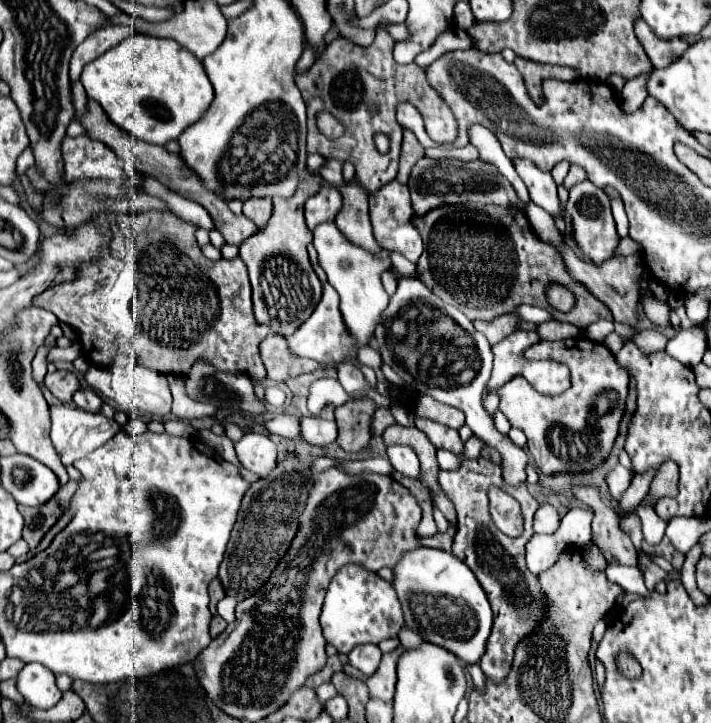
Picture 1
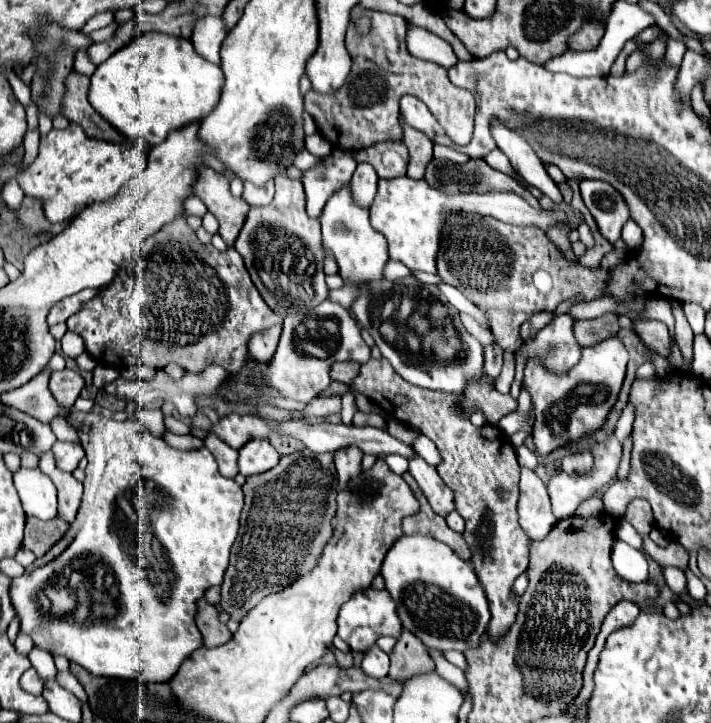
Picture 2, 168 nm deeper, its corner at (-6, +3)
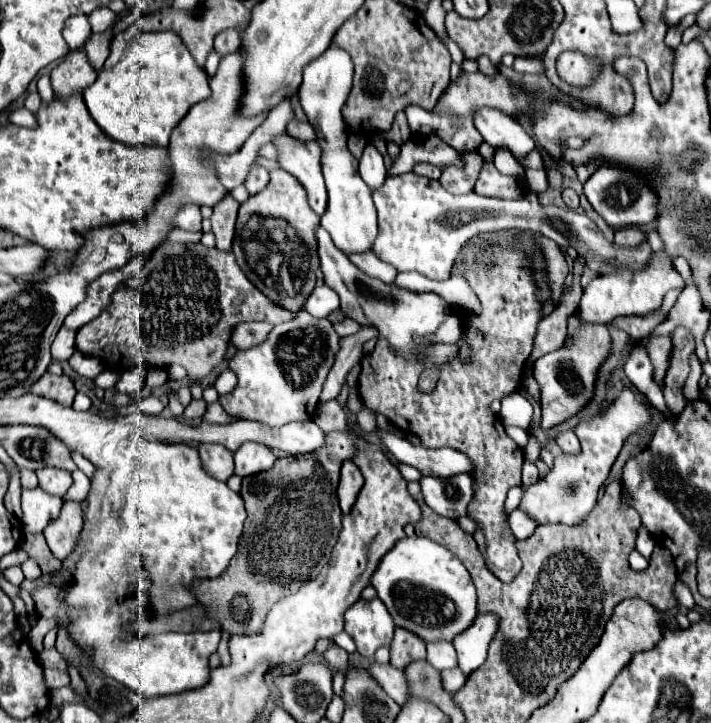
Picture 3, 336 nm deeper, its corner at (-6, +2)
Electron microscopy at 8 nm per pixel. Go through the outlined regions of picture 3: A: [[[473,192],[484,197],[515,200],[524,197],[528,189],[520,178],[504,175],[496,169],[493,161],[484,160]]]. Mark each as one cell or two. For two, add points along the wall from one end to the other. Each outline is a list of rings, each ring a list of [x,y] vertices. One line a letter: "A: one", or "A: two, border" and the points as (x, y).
A: one

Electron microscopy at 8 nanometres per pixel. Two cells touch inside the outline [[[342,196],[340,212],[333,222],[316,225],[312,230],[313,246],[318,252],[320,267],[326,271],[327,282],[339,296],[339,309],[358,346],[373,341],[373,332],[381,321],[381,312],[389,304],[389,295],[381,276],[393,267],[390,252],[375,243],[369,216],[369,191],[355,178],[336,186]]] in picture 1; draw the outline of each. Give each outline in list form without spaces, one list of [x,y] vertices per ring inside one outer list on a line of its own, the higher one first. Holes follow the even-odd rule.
[[[355,178],[336,186],[342,196],[340,212],[334,223],[352,243],[366,251],[380,252],[381,247],[375,243],[369,216],[369,191]]]
[[[324,222],[312,230],[313,246],[318,252],[320,267],[326,271],[327,282],[339,296],[339,309],[358,346],[365,346],[373,341],[373,332],[381,321],[381,312],[389,304],[389,295],[383,287],[381,276],[393,267],[390,252],[366,251],[348,240],[334,222]]]

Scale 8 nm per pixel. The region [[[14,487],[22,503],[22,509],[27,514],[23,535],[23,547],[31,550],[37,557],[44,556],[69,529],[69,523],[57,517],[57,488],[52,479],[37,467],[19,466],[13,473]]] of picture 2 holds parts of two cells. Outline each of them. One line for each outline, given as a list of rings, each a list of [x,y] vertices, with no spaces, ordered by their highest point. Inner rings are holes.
[[[19,466],[13,482],[27,517],[43,521],[57,517],[57,488],[40,468]]]
[[[27,517],[23,547],[31,550],[37,557],[44,556],[64,536],[68,529],[69,523],[65,523],[59,517],[51,518],[48,521]]]

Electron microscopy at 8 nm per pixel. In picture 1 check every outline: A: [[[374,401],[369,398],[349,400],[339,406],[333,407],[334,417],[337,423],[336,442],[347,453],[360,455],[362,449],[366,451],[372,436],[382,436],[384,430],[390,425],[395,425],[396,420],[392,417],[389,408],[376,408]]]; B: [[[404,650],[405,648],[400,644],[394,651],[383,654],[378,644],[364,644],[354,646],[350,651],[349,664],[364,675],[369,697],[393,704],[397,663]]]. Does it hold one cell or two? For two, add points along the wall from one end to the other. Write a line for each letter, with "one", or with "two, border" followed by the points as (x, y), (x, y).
A: two, border (377, 408), (371, 416), (371, 436)
B: two, border (382, 653), (375, 671), (364, 679)

